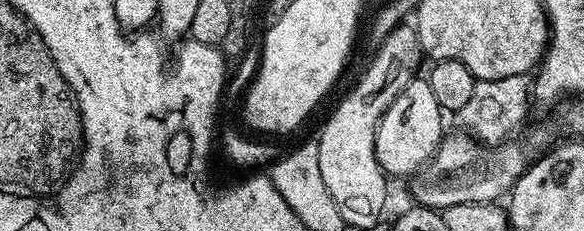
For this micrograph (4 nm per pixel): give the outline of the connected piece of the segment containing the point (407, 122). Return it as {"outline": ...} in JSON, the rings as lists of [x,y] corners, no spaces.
{"outline":[[[422,77],[413,79],[411,83],[402,90],[400,97],[396,97],[396,101],[392,101],[392,105],[384,113],[384,117],[378,126],[378,133],[376,135],[376,157],[380,161],[380,165],[387,176],[406,175],[405,177],[413,177],[430,162],[430,158],[437,153],[438,145],[444,138],[442,118],[444,118],[442,106],[436,101],[429,82]]]}

